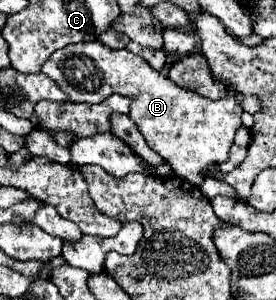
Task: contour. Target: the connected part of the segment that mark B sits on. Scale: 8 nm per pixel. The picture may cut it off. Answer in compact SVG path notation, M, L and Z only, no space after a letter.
M98 41L66 45L42 65L42 73L68 93L72 103L100 103L112 93L130 97L130 118L138 125L150 149L160 153L178 177L190 183L202 183L204 171L228 159L234 135L240 129L242 107L230 93L222 99L206 99L198 93L180 89L160 71L154 71L140 55L128 49L114 51Z

